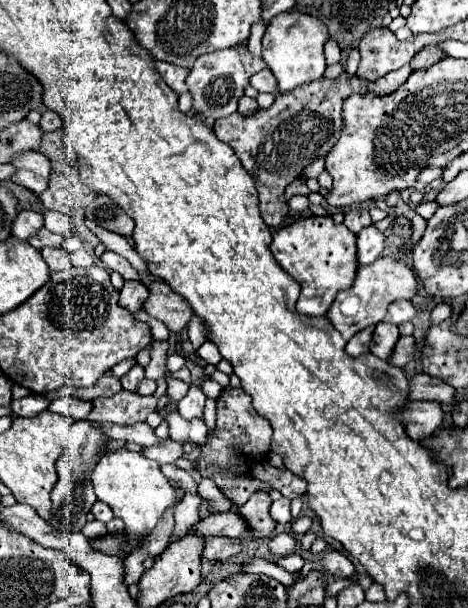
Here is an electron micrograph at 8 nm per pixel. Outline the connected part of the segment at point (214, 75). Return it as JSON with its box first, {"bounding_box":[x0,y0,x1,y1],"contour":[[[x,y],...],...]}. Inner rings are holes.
{"bounding_box":[187,45,265,119],"contour":[[[245,45],[201,55],[187,77],[187,87],[189,87],[189,93],[193,95],[193,111],[213,119],[229,117],[231,113],[237,111],[237,101],[243,95],[243,89],[249,85],[249,77],[261,71],[263,67],[265,67],[265,61],[259,57],[253,57]]]}

